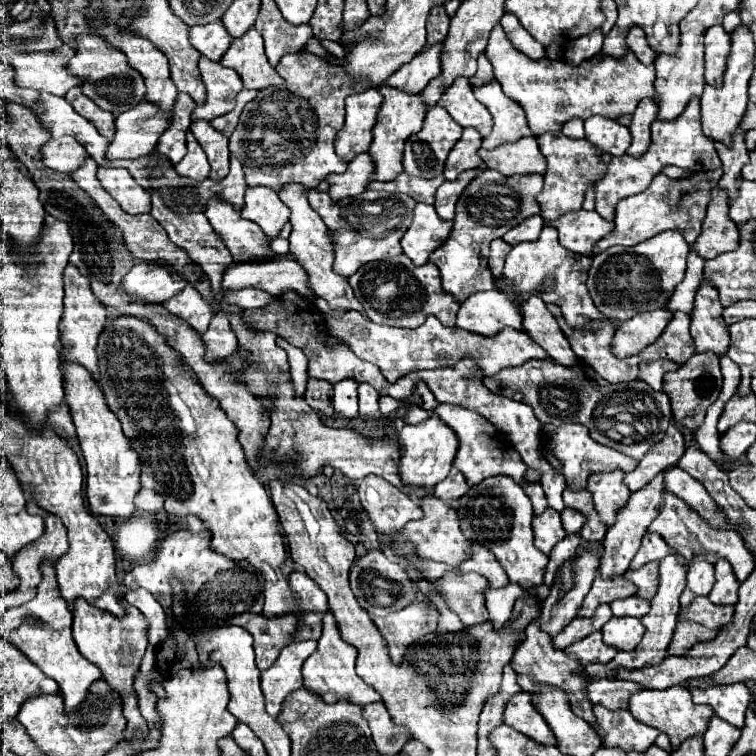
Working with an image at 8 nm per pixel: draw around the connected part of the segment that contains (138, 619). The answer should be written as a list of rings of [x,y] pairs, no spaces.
[[[75,601],[75,613],[73,613],[73,639],[77,643],[79,653],[91,661],[93,665],[99,667],[103,673],[103,679],[109,683],[111,689],[115,689],[123,701],[123,715],[127,719],[127,729],[125,729],[125,741],[143,741],[149,733],[147,721],[143,719],[139,711],[139,703],[135,697],[133,681],[139,673],[141,659],[147,649],[147,621],[145,617],[131,605],[127,605],[127,617],[117,619],[111,617],[111,613],[101,611],[101,609],[91,609],[85,601]]]

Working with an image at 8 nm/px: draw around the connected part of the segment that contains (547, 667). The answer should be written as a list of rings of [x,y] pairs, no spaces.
[[[535,617],[535,621],[531,621],[525,629],[523,629],[523,641],[519,641],[519,645],[515,647],[513,659],[511,659],[511,667],[519,673],[519,685],[523,691],[533,691],[535,693],[535,685],[537,683],[549,683],[549,685],[559,685],[561,689],[567,689],[567,695],[571,697],[571,705],[575,709],[575,713],[579,713],[579,717],[583,717],[585,721],[593,723],[595,717],[591,713],[591,703],[587,701],[587,697],[583,697],[583,685],[587,685],[585,679],[581,679],[579,675],[575,675],[575,671],[581,671],[583,667],[579,665],[579,661],[575,661],[575,657],[567,657],[563,651],[555,649],[551,645],[551,635],[541,631],[541,619]]]

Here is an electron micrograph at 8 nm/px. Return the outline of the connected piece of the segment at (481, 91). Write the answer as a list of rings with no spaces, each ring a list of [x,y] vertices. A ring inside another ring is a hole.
[[[487,81],[481,87],[473,89],[477,101],[481,101],[489,113],[493,115],[493,129],[483,139],[485,149],[493,149],[507,141],[517,141],[521,137],[533,135],[527,127],[525,113],[519,103],[513,103],[505,93],[501,91],[501,85],[497,81]]]

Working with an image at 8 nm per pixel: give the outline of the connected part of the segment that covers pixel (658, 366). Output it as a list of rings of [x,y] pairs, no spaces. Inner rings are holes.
[[[657,359],[657,361],[641,361],[639,363],[639,377],[641,381],[645,381],[647,385],[651,385],[655,391],[661,389],[661,381],[663,381],[663,375],[667,371],[673,371],[677,369],[679,363],[673,363],[669,359]]]

